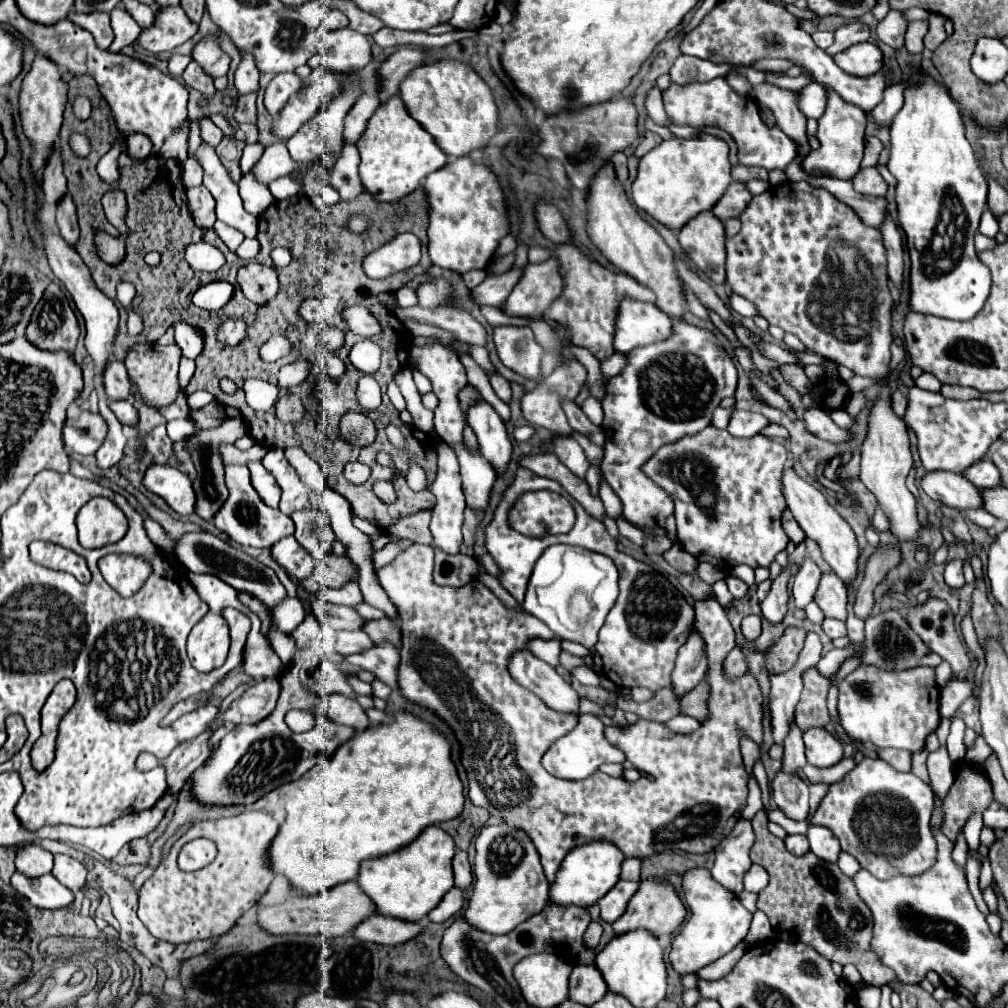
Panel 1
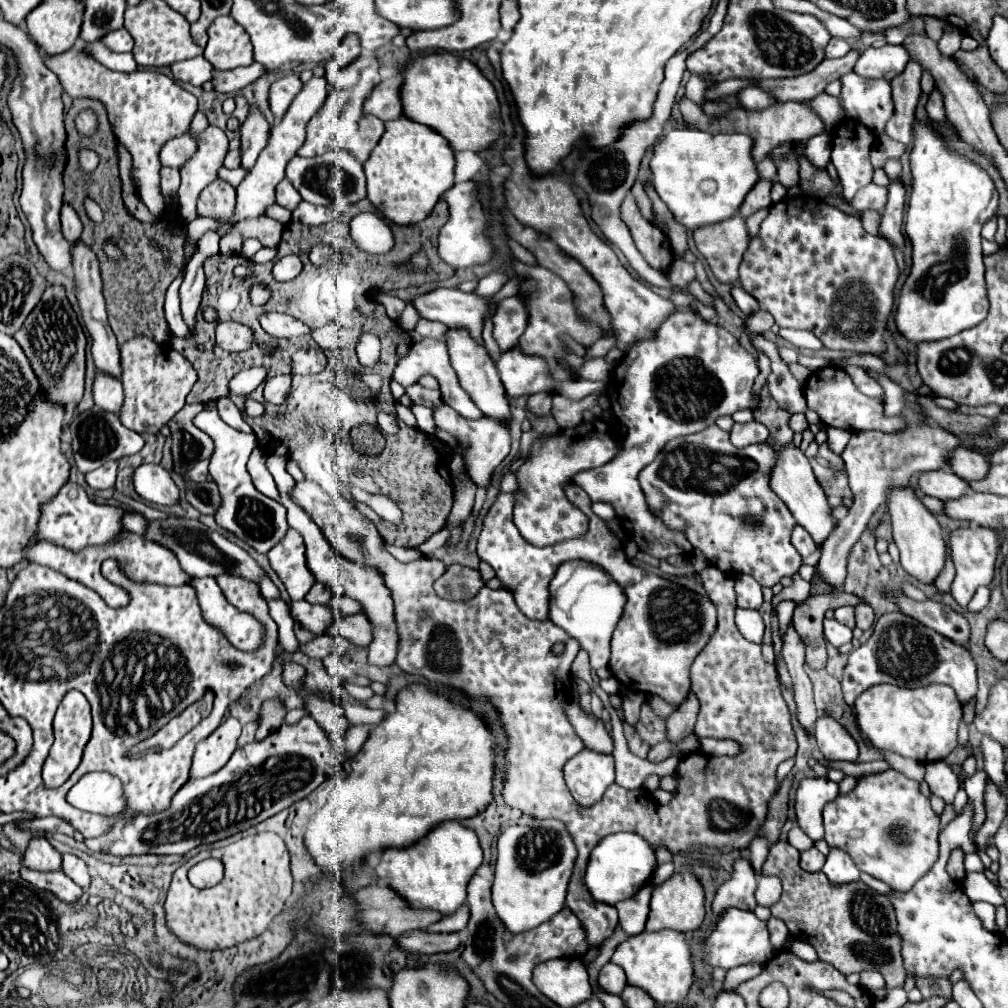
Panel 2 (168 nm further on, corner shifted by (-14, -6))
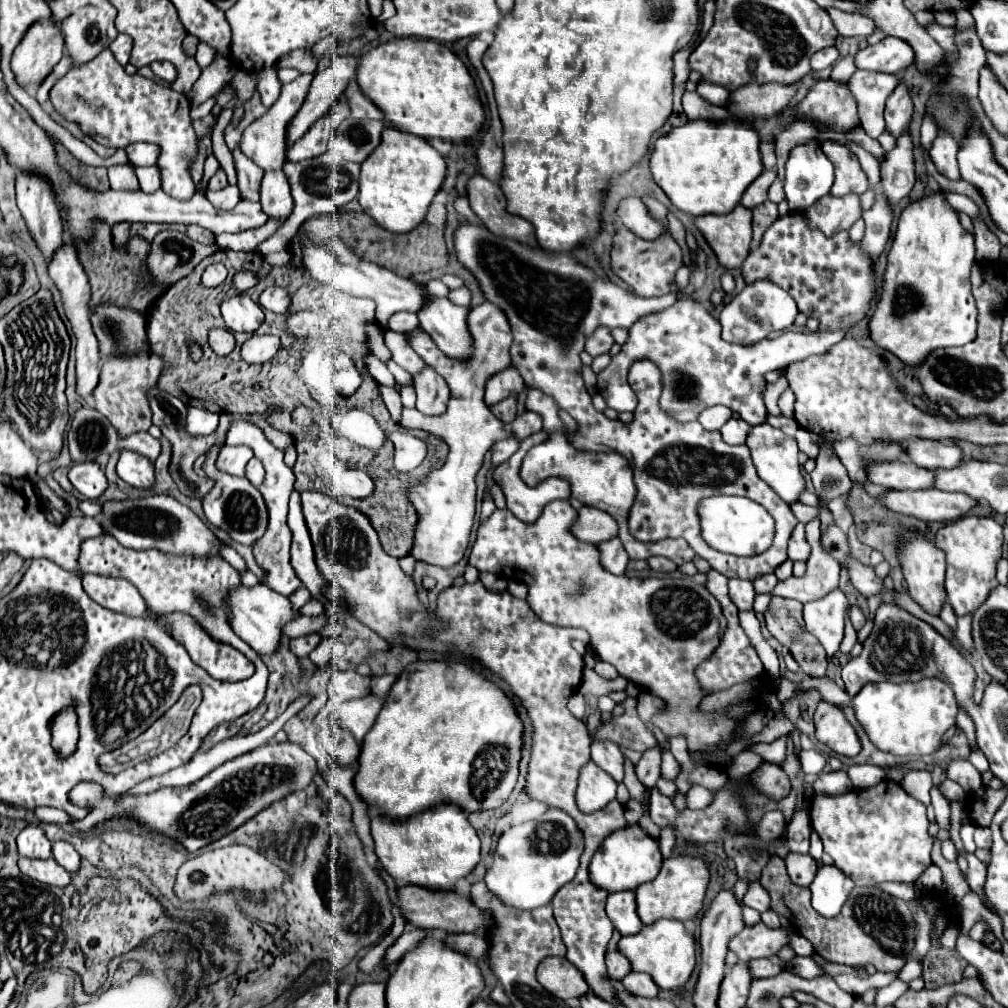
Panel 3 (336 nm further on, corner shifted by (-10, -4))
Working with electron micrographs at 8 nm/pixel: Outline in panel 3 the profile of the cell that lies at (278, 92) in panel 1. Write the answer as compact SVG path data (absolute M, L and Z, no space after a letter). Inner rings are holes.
M268 68L268 70L262 70L260 72L260 82L258 82L258 92L260 92L260 98L262 98L262 104L266 108L270 108L276 100L278 100L278 94L280 94L280 80L276 76L276 70L274 68Z

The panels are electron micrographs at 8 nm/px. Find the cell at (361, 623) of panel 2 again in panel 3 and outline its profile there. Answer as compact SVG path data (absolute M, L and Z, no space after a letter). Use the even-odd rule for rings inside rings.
M296 614L294 620L288 622L288 626L284 626L282 630L282 636L288 636L288 638L296 638L296 636L308 636L308 634L314 634L314 632L320 632L324 626L326 626L328 618L322 614L320 618L308 618L308 616L302 616L302 614Z

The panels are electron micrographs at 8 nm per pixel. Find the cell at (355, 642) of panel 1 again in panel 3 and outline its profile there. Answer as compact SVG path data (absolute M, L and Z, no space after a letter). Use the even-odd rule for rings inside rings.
M308 634L308 636L300 636L300 638L292 638L290 640L290 652L298 658L306 658L306 654L312 650L312 646L316 646L316 642L320 642L320 634Z

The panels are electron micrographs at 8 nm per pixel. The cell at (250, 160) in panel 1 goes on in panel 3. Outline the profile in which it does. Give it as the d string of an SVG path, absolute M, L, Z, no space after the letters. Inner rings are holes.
M210 154L208 158L206 158L206 164L204 164L204 180L202 180L202 184L200 184L200 192L206 192L206 184L208 184L208 180L218 172L218 168L220 168L220 164L218 164L218 160Z

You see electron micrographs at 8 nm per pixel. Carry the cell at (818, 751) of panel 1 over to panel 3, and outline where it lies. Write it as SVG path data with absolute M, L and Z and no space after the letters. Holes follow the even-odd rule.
M820 702L814 714L816 736L832 752L842 756L856 756L860 752L860 740L854 726L846 720L840 706L830 702Z

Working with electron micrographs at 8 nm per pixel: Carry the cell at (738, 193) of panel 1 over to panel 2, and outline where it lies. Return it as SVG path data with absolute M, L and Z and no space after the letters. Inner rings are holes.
M758 180L754 184L754 188L746 194L746 198L744 198L744 202L742 202L740 210L738 210L738 216L748 218L748 216L752 216L758 210L768 208L772 204L772 200L770 200L770 188L772 188L772 182Z

